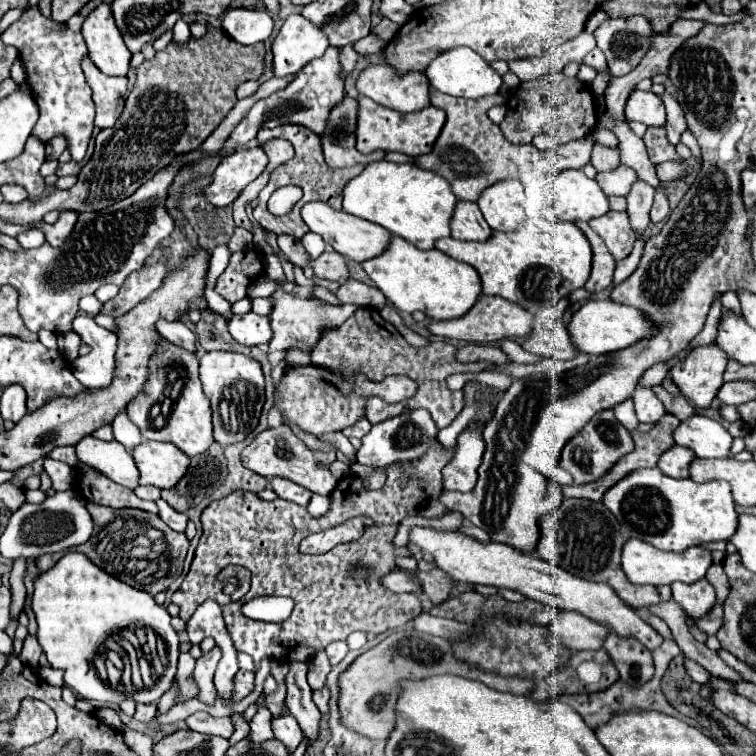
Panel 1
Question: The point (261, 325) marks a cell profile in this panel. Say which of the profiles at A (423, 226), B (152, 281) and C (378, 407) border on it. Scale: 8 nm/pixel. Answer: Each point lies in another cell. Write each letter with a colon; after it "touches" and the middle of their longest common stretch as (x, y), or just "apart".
A: apart
B: apart
C: apart

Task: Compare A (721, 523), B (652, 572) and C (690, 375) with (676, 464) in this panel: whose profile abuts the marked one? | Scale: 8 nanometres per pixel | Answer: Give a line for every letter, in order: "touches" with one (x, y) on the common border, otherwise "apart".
A: touches (670, 475)
B: apart
C: apart

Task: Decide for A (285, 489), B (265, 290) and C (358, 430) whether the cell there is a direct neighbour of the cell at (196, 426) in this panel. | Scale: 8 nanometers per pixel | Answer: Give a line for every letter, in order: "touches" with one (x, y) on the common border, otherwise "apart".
A: apart
B: apart
C: apart

